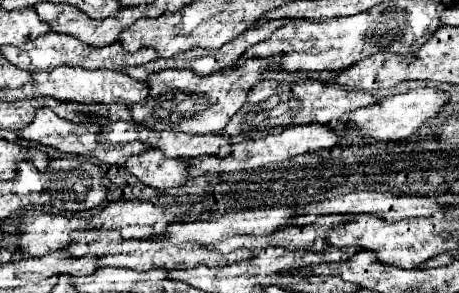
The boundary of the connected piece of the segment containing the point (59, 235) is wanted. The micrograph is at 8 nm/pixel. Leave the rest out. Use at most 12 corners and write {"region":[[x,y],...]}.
{"region":[[19,213],[21,251],[31,257],[66,247],[76,218]]}

